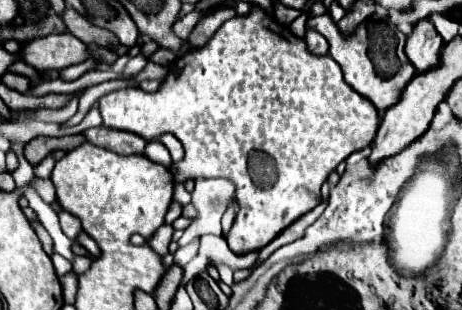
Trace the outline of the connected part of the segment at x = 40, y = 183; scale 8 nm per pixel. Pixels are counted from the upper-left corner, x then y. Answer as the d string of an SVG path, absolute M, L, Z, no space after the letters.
M35 178L33 188L35 188L39 194L47 194L47 202L53 202L53 200L55 200L55 188L53 188L53 184L51 184L49 180Z

